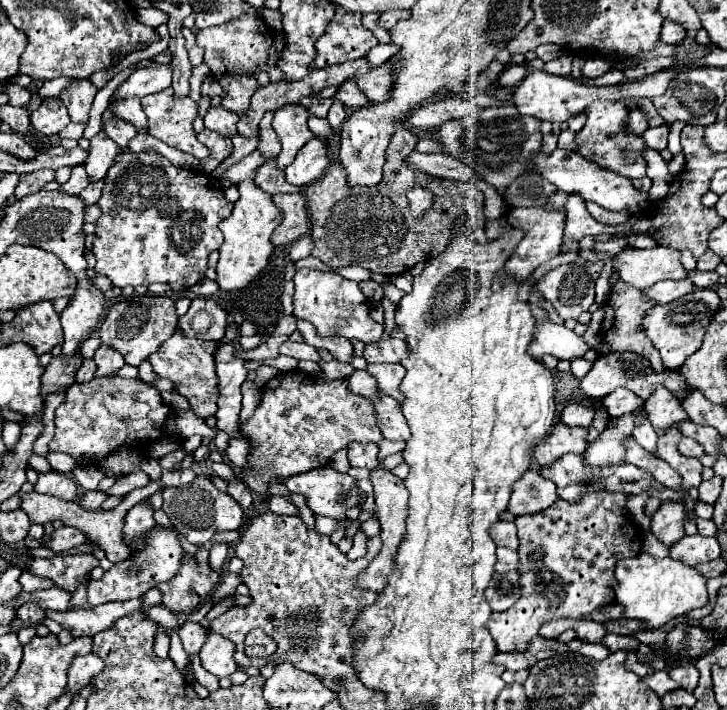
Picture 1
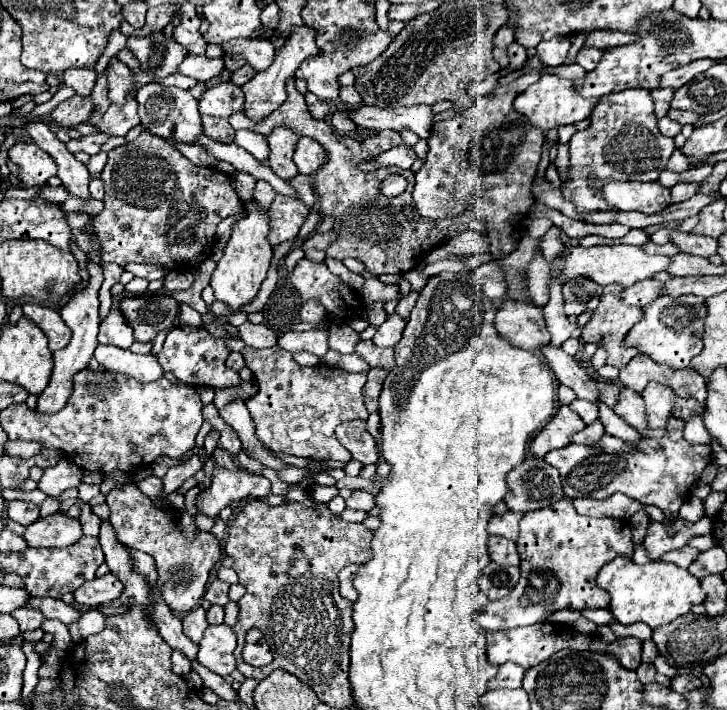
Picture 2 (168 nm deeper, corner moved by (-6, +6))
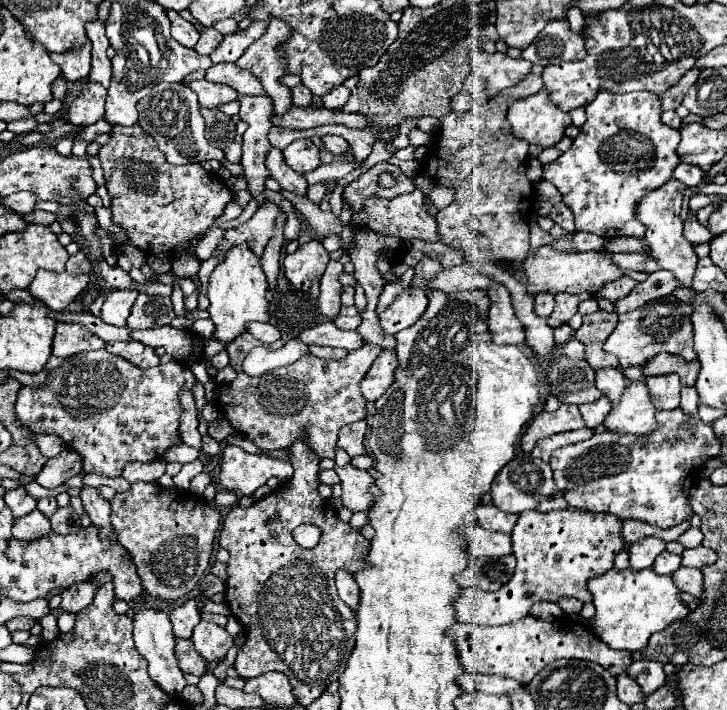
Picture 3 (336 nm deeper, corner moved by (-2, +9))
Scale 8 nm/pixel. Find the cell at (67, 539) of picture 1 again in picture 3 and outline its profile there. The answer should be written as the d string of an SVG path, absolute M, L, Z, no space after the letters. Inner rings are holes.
M39 509L13 521L13 537L19 541L35 541L39 537L45 537L51 531L53 529L49 519Z

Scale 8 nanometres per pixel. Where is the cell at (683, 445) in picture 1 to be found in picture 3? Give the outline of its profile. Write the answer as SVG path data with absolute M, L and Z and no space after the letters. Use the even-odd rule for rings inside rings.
M683 387L681 389L681 409L687 415L697 415L697 393L693 387Z

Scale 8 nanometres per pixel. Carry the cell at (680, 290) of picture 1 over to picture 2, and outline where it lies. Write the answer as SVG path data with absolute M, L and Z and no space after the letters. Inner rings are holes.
M641 280L639 284L633 284L633 286L625 288L619 294L619 298L627 306L643 308L645 304L649 304L651 300L655 300L659 296L659 288L661 288L661 282L657 282L657 280Z

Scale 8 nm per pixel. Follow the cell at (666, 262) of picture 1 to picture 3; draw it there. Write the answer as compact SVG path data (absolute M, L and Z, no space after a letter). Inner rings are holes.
M541 247L535 253L529 253L529 257L523 263L527 291L537 295L541 291L547 293L597 293L607 281L615 281L623 277L623 269L613 263L611 251L585 251L585 253L567 253L557 251L553 247Z

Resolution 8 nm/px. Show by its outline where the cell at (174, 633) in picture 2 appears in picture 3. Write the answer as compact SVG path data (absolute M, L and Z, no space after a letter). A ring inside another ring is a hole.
M177 639L175 641L175 659L179 663L179 669L191 675L201 677L205 673L205 661L203 657L195 651L195 647L191 645L189 639Z

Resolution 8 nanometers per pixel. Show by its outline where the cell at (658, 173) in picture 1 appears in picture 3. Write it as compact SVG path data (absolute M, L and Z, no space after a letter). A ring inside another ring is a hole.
M679 163L675 167L675 171L673 171L673 177L683 181L687 187L697 187L701 183L701 179L703 179L703 171L699 167L695 167L695 165Z

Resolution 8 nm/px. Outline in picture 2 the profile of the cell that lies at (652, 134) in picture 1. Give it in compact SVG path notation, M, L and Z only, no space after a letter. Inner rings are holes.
M663 116L663 118L659 120L659 130L661 130L665 136L677 136L677 134L681 132L681 124L675 122L675 120L671 120L669 116Z

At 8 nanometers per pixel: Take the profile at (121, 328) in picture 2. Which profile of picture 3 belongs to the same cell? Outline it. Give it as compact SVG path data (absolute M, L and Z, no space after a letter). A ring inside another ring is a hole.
M131 287L131 289L121 289L121 291L111 291L101 307L101 319L107 323L107 325L113 325L113 327L125 327L127 325L127 317L129 317L129 311L131 311L131 305L135 303L135 297L137 297L137 289Z

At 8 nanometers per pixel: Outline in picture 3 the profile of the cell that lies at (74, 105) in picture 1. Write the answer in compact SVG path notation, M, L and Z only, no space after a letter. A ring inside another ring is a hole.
M85 43L79 51L53 53L51 59L61 67L61 75L67 81L85 79L91 71L91 43Z

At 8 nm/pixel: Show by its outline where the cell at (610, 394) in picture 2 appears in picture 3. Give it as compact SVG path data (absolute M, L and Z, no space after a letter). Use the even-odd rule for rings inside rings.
M557 357L547 371L549 393L557 395L563 403L581 405L591 403L601 397L595 387L595 371L587 365L587 361Z

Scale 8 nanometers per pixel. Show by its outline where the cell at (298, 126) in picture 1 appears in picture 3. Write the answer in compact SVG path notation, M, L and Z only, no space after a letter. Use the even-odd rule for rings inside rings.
M271 147L269 153L267 153L267 159L265 159L265 165L269 169L269 175L287 191L293 191L293 193L299 193L299 195L305 195L307 191L307 181L303 179L303 175L295 173L285 161L283 161L283 155L281 155L281 149L277 147Z

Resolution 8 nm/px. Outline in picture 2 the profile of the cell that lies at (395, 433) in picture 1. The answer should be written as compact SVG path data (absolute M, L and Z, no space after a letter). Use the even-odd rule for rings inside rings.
M371 368L369 370L367 382L363 386L363 400L365 400L365 406L369 412L377 412L377 398L379 398L385 376L387 376L385 368Z

